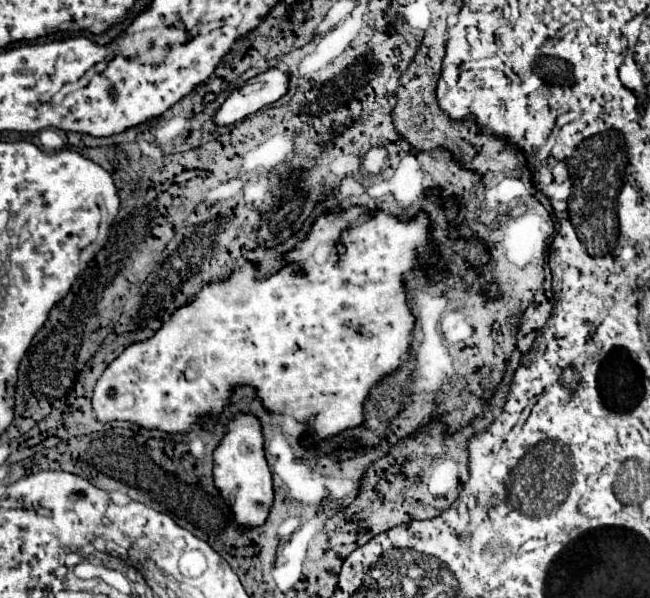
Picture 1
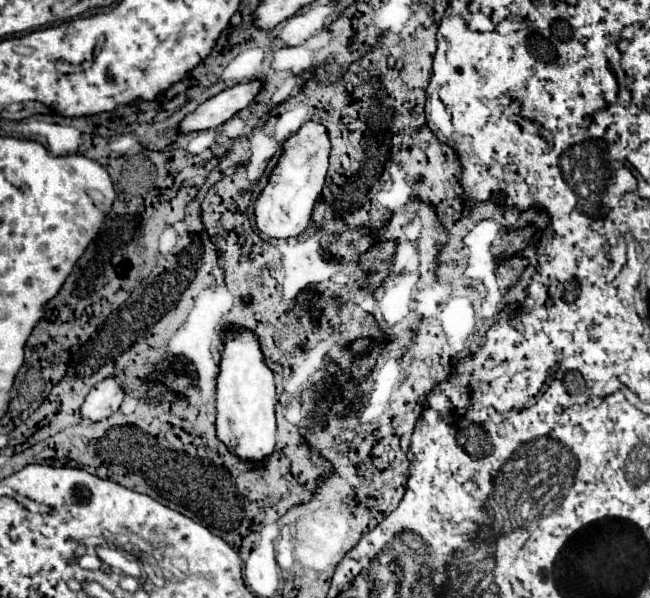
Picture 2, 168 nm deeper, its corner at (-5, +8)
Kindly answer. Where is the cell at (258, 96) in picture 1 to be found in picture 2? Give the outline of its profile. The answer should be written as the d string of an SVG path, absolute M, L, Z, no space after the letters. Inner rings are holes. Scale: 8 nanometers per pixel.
M255 80L255 82L247 82L247 84L237 84L233 88L219 92L217 96L199 104L195 112L187 114L179 122L177 132L179 134L191 134L197 130L217 128L217 126L225 124L239 110L247 108L251 104L251 100L259 94L259 90L261 90L261 82Z

